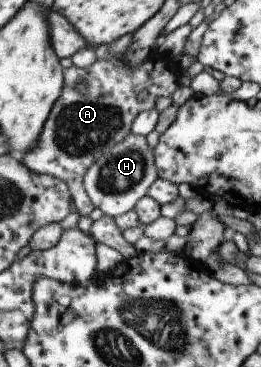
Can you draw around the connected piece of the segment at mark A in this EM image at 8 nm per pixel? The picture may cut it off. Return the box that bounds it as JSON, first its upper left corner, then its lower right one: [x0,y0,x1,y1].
[21,44,180,217]

